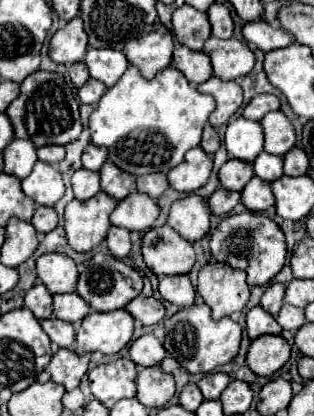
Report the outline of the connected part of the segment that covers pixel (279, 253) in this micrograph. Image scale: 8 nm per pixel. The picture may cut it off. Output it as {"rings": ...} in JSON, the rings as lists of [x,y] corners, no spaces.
{"rings":[[[253,212],[225,216],[219,222],[219,226],[211,232],[209,250],[217,262],[229,264],[235,270],[247,272],[249,286],[269,284],[275,278],[275,274],[283,268],[285,258],[287,258],[285,236],[283,236],[281,228],[273,220],[269,220],[267,216],[253,214]]]}

